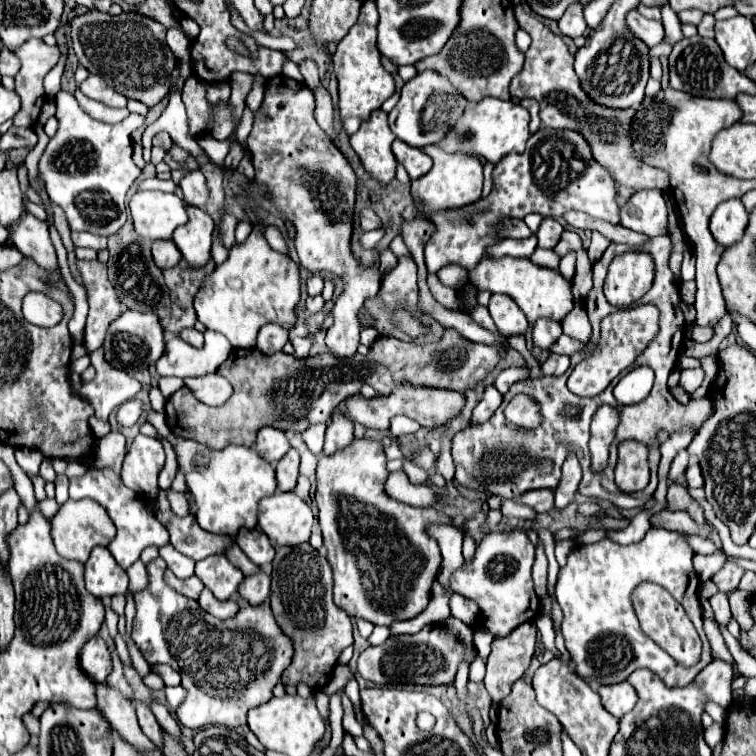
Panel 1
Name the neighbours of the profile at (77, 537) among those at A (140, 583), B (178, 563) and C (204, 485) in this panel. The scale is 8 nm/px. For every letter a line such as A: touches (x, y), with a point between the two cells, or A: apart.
A: apart
B: apart
C: apart

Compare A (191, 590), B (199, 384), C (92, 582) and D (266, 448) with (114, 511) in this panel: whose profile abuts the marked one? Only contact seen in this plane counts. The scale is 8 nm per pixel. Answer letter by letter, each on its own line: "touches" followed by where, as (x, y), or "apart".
A: apart
B: apart
C: touches (115, 559)
D: apart

